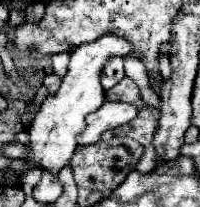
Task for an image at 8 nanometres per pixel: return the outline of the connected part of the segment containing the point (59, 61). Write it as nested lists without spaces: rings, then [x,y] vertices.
[[[63,51],[63,53],[57,53],[57,55],[53,55],[53,57],[51,57],[51,59],[53,59],[53,73],[55,73],[55,75],[63,77],[63,75],[67,73],[69,57],[71,57],[71,53],[69,53],[69,51]]]

